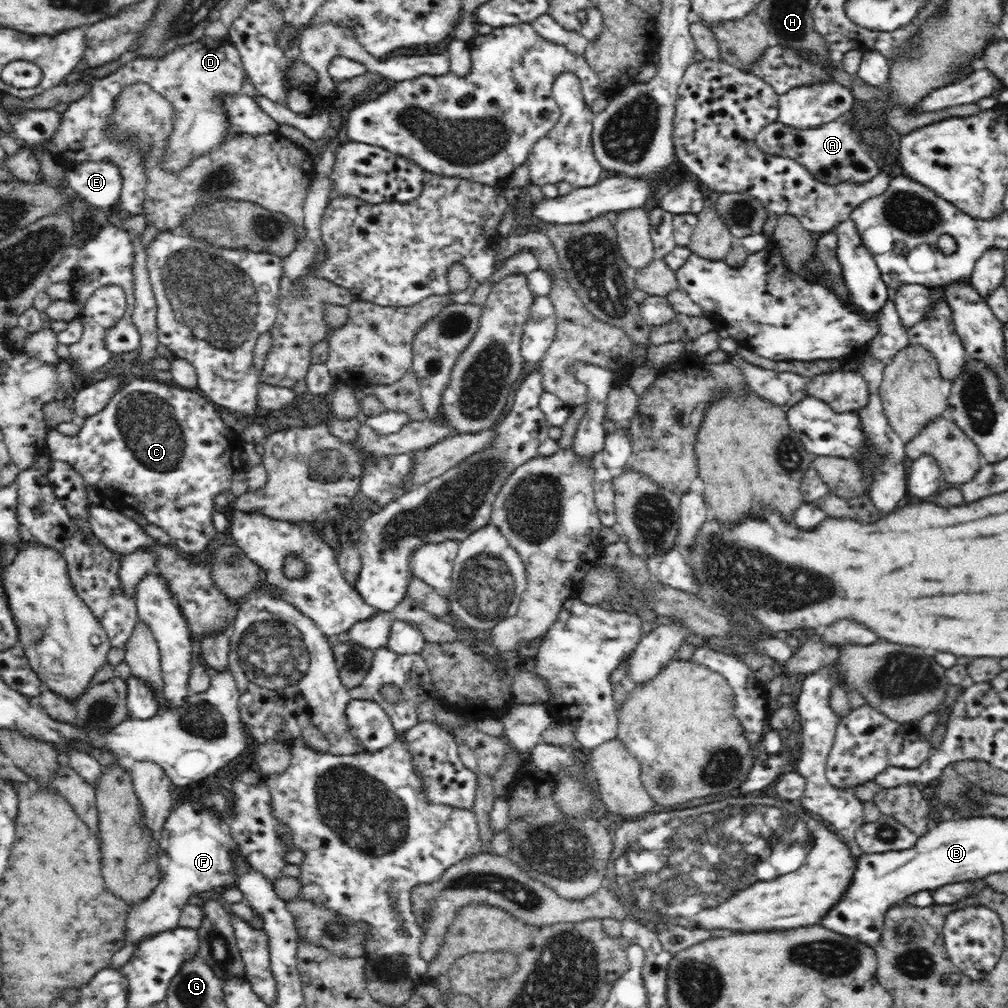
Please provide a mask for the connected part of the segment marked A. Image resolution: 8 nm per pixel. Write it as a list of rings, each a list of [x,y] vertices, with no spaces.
[[[844,118],[815,129],[794,129],[778,121],[771,122],[756,135],[755,143],[758,150],[768,156],[795,159],[812,178],[824,183],[836,184],[844,182],[844,178],[852,178],[852,182],[870,182],[879,172],[877,162]]]

